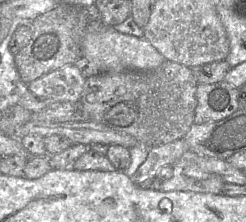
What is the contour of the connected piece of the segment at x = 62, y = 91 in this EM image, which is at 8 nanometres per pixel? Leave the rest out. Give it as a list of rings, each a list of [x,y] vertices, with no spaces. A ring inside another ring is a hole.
[[[75,65],[64,66],[49,72],[28,84],[34,95],[52,103],[79,102],[86,78]]]

